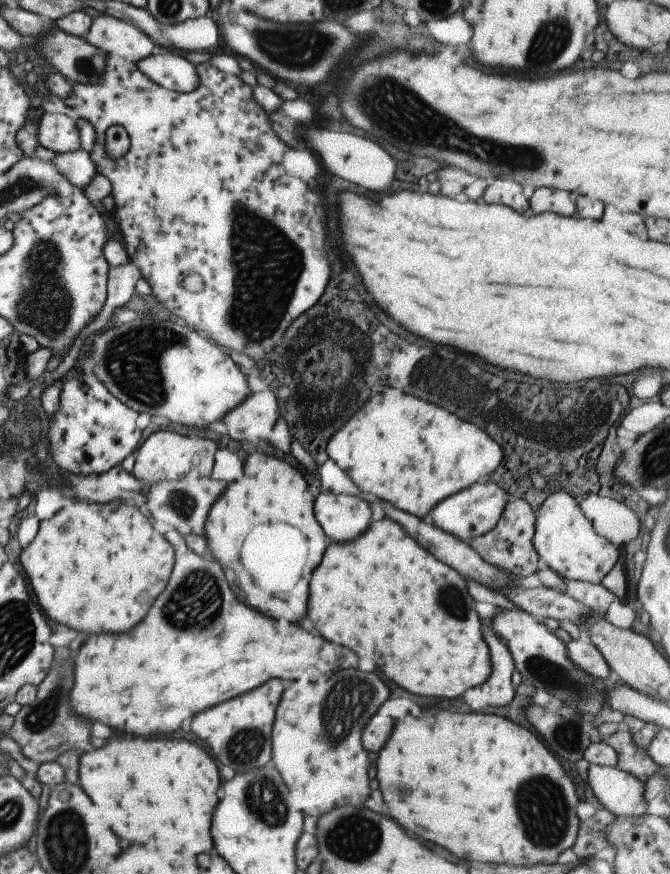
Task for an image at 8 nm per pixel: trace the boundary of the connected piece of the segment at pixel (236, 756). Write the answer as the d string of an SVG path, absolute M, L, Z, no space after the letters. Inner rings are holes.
M270 680L270 684L264 684L246 696L238 696L226 704L220 704L218 708L210 708L204 714L194 716L190 730L222 766L228 766L234 772L262 768L273 755L272 724L276 720L276 708L280 704L282 692L282 680Z

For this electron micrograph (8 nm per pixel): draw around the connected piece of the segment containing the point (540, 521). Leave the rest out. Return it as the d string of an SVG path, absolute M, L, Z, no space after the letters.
M556 492L548 496L536 514L534 548L541 561L568 582L601 583L618 562L620 550L594 530L592 522L570 494Z

